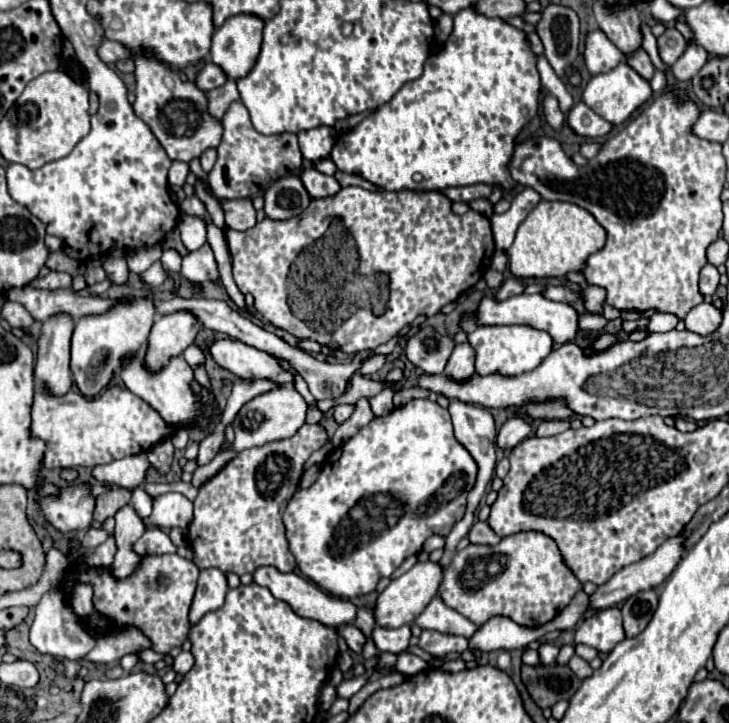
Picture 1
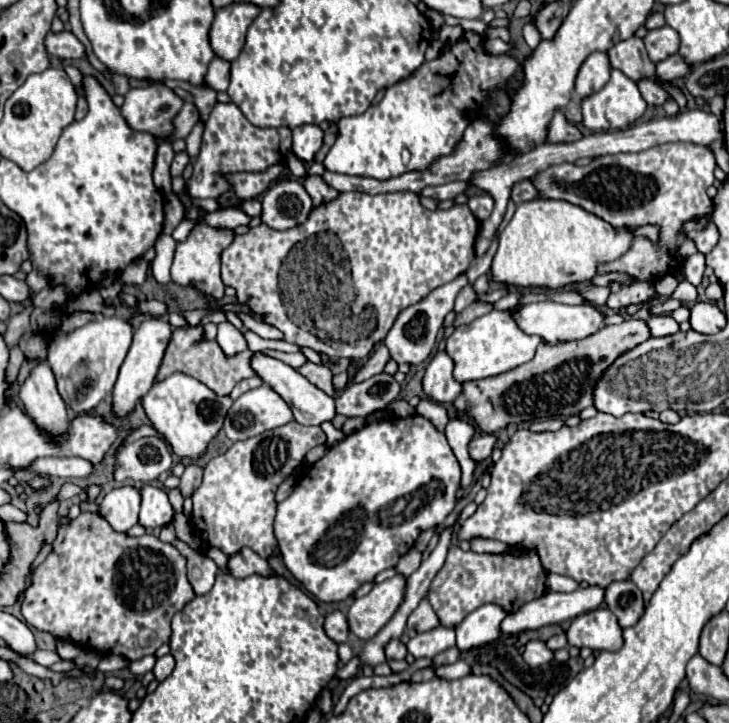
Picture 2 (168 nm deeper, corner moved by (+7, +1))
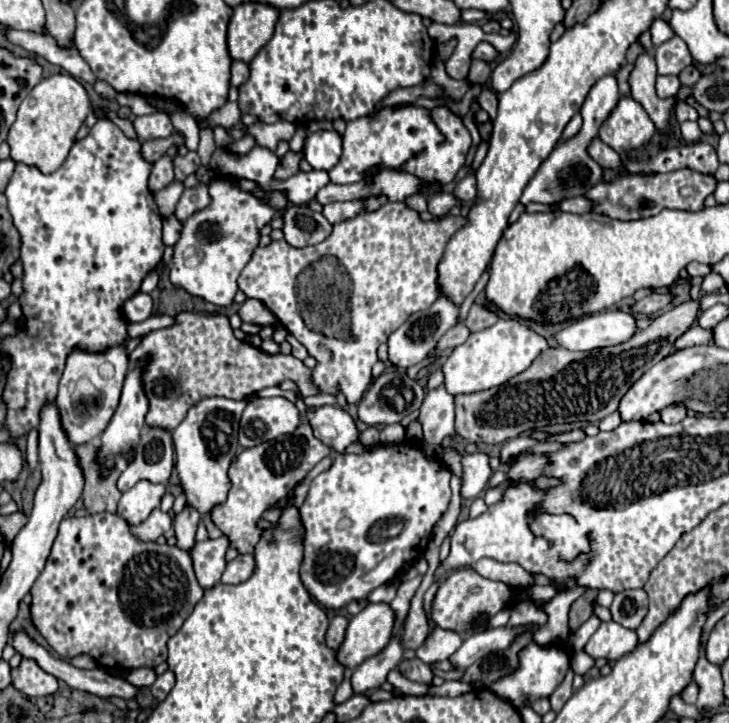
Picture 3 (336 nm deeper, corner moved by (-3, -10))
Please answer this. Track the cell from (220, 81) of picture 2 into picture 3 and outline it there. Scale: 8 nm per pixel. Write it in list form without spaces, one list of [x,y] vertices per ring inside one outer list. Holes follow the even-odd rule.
[[[234,61],[232,63],[232,77],[230,77],[230,85],[232,87],[240,87],[246,79],[248,79],[248,65],[246,63],[242,63],[242,61]]]

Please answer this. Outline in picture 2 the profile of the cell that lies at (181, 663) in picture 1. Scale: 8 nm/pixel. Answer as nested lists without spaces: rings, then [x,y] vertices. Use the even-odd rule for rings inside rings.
[[[166,654],[166,656],[158,658],[158,660],[156,660],[156,664],[154,664],[154,668],[152,668],[152,672],[154,672],[154,678],[156,678],[158,682],[166,680],[166,678],[170,676],[172,668],[174,668],[174,658],[172,658],[170,654]]]

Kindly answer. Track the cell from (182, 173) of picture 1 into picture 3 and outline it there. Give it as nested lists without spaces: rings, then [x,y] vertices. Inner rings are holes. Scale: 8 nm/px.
[[[172,147],[168,149],[166,155],[162,155],[154,165],[152,165],[152,173],[150,173],[150,189],[156,193],[164,187],[168,187],[174,181],[174,157],[176,157],[178,149]]]

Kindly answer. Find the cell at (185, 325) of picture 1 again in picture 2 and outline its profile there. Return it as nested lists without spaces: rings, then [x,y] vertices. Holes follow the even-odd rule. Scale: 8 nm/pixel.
[[[148,318],[146,322],[140,324],[140,328],[134,330],[132,346],[120,366],[120,374],[118,374],[118,380],[112,390],[112,412],[118,418],[132,414],[132,410],[140,402],[140,398],[152,388],[160,362],[162,362],[162,356],[164,356],[164,350],[166,350],[166,344],[170,342],[170,332],[172,332],[172,326],[168,324],[166,318]]]

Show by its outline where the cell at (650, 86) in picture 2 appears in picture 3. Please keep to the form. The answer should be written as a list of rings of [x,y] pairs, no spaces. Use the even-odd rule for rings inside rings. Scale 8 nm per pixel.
[[[678,101],[678,103],[676,103],[674,115],[676,115],[676,121],[678,121],[678,123],[682,123],[682,121],[686,121],[686,119],[690,119],[690,121],[696,121],[696,119],[698,119],[696,109],[690,107],[686,101]]]

